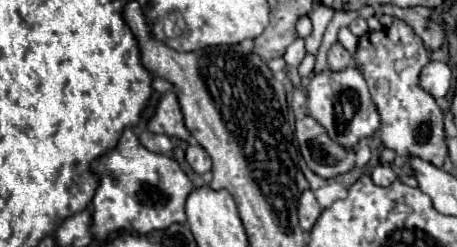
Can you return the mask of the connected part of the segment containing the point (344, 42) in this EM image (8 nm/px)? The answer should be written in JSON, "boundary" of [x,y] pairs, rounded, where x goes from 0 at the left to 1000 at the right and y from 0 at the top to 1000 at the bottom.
{"boundary":[[[753,109],[753,117],[744,117],[740,166],[744,166],[744,182],[748,182],[757,206],[766,206],[770,223],[779,215],[779,190],[783,190],[783,150],[779,150],[779,142],[770,142],[757,109]]]}

